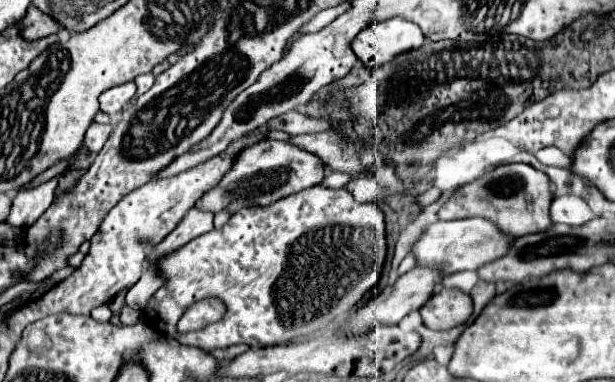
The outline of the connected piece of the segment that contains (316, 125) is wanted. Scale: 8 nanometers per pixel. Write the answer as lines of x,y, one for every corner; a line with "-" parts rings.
291,111
291,113
281,115
275,121
269,121
267,125
269,125
269,129
279,129
279,131
287,131
291,135
301,135
301,133
317,133
317,131
331,129
333,121
307,117
303,111

